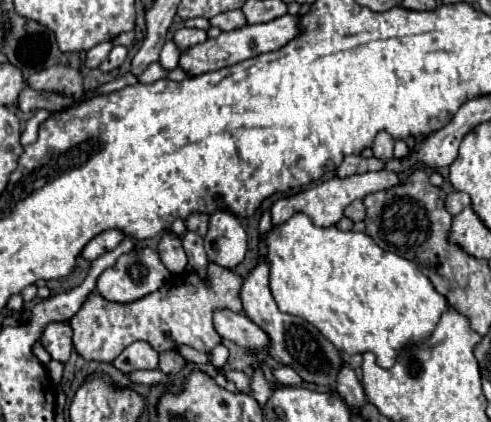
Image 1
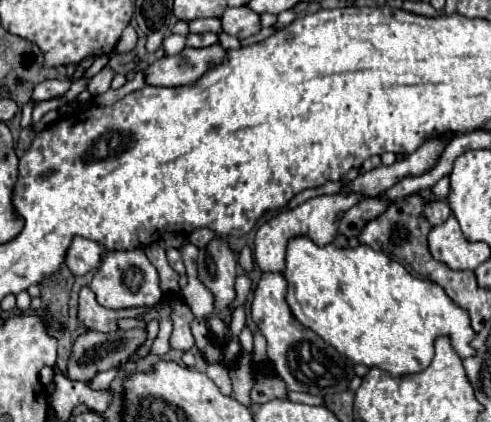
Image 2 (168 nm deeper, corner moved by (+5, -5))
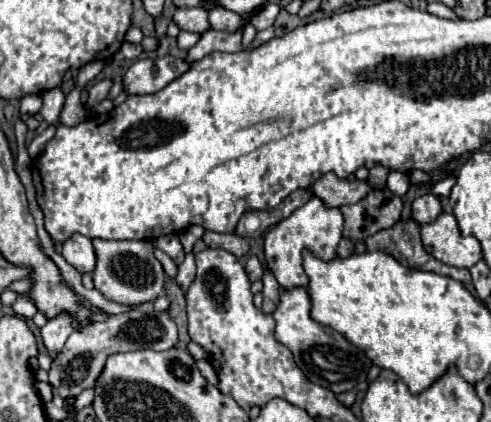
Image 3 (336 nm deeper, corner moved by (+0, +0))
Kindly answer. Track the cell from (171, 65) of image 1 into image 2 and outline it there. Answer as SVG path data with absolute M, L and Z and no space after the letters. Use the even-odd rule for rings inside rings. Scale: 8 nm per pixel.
M168 35L164 39L164 49L166 55L176 55L186 47L186 35Z

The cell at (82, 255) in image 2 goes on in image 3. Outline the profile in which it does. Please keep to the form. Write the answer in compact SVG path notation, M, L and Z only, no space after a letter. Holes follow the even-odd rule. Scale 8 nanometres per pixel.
M73 234L67 242L63 242L63 258L81 274L93 272L97 260L93 242L83 234Z

